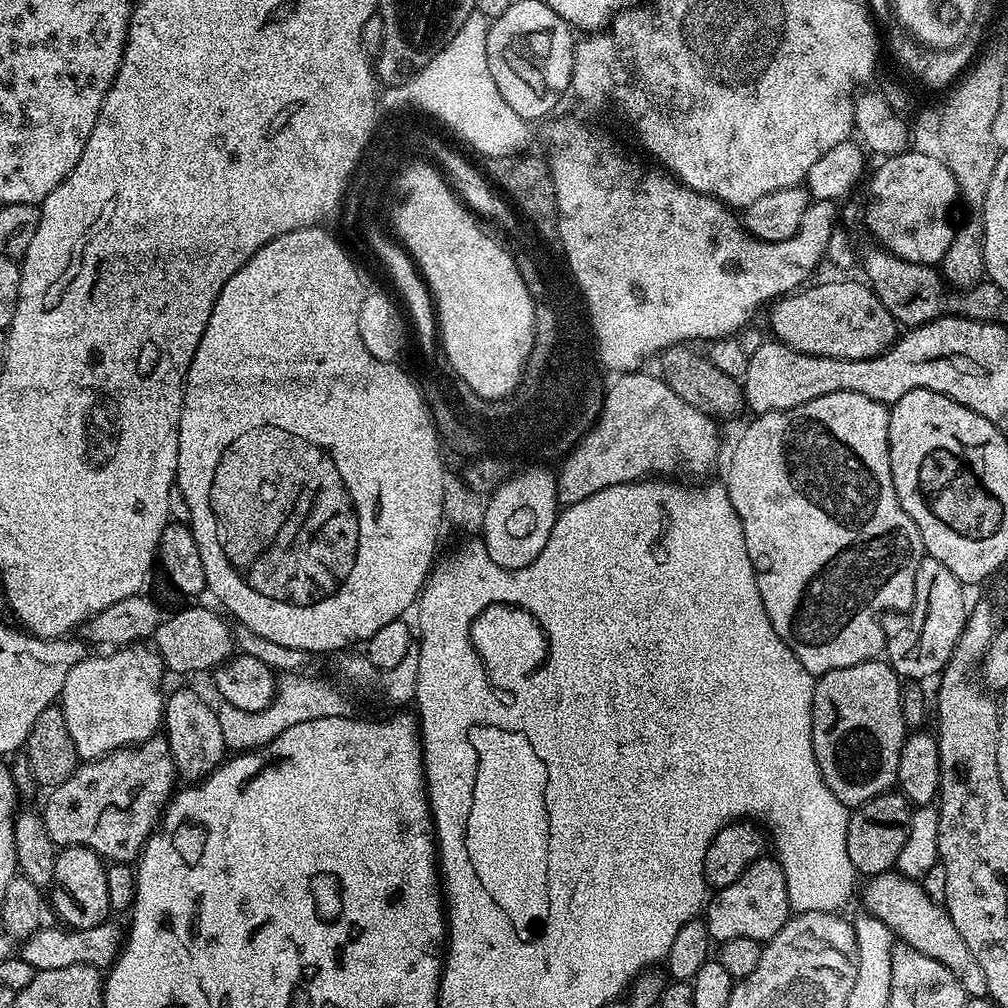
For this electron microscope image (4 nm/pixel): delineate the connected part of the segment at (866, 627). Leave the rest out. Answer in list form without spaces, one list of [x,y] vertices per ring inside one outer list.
[[[853,392],[826,394],[785,412],[766,412],[757,415],[753,419],[756,421],[741,434],[732,452],[732,461],[728,464],[728,497],[742,522],[746,554],[752,563],[758,594],[766,606],[766,614],[782,642],[790,646],[798,662],[802,662],[802,666],[814,678],[822,677],[830,670],[842,670],[842,666],[854,666],[858,662],[877,659],[886,648],[886,631],[880,625],[880,615],[883,612],[907,613],[914,602],[914,578],[926,553],[918,526],[914,526],[910,514],[902,510],[894,490],[894,478],[890,474],[888,414],[889,409],[885,405]]]

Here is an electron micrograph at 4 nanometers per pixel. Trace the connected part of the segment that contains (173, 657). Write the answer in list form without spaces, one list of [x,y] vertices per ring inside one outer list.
[[[192,606],[165,619],[164,628],[159,629],[154,637],[154,646],[157,655],[171,673],[174,671],[178,674],[188,674],[208,669],[211,671],[233,655],[231,627],[229,623],[227,625],[224,622],[225,617],[221,613],[218,614],[202,606]]]

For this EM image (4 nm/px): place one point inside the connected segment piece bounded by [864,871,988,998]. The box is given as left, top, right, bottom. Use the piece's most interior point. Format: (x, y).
(901, 903)

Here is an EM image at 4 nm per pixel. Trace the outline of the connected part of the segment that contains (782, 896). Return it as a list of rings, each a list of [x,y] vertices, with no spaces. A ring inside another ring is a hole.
[[[775,858],[755,860],[738,879],[730,882],[730,886],[719,889],[706,904],[708,932],[712,936],[713,941],[716,942],[733,940],[734,938],[754,938],[761,942],[767,942],[771,940],[774,934],[778,934],[778,930],[782,930],[782,926],[788,921],[789,915],[790,909],[788,906],[786,878],[784,877],[784,871],[780,869],[779,860]]]

